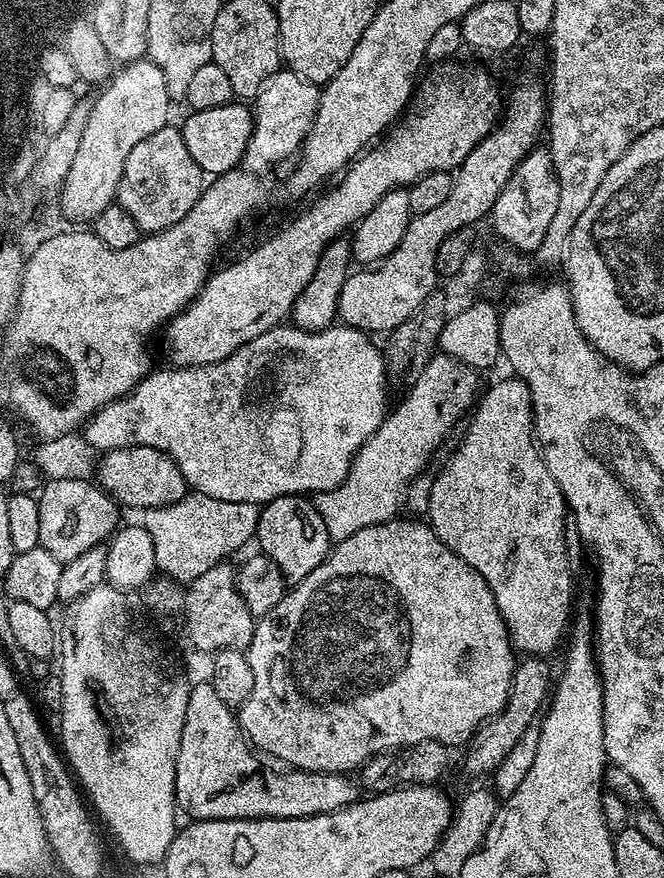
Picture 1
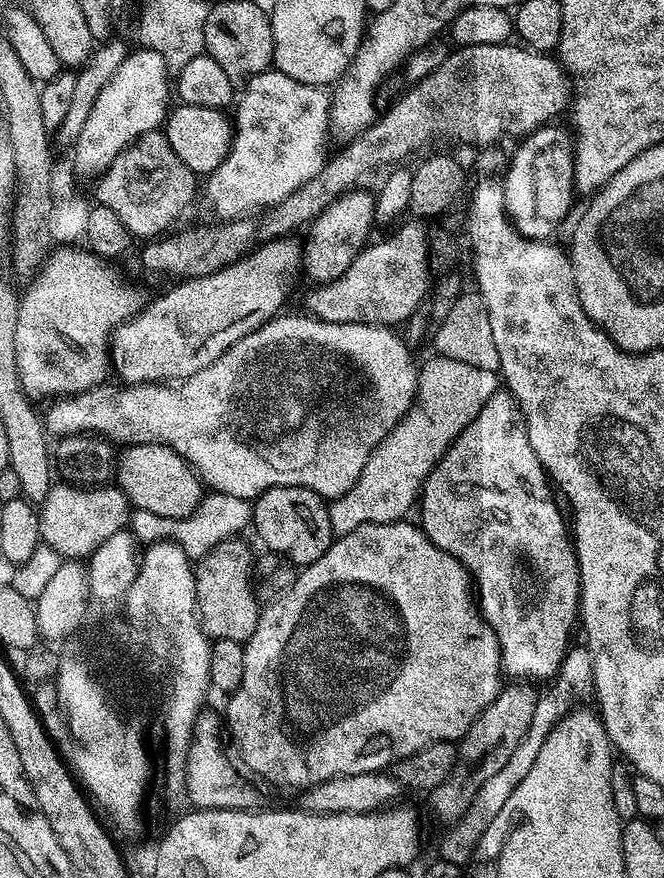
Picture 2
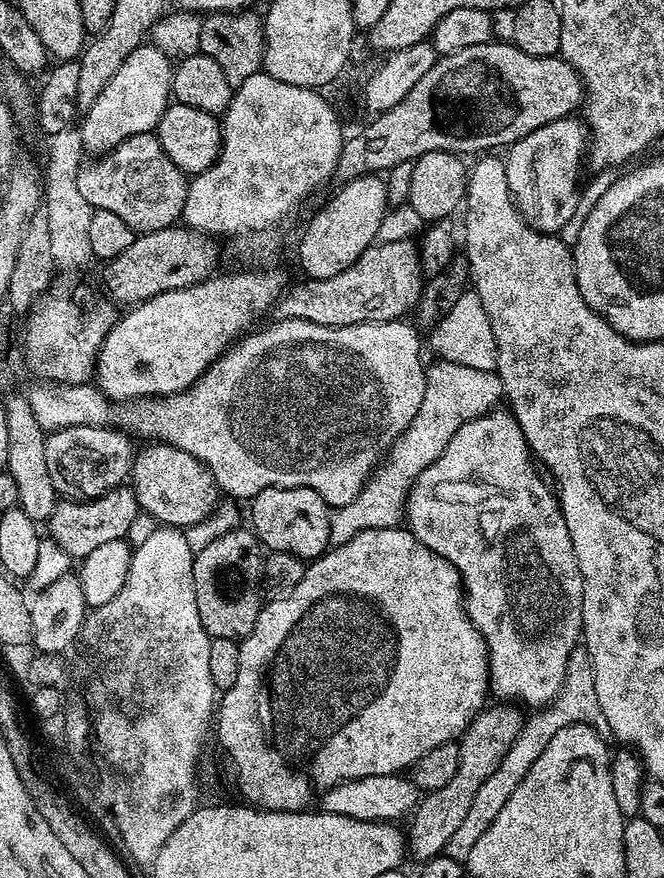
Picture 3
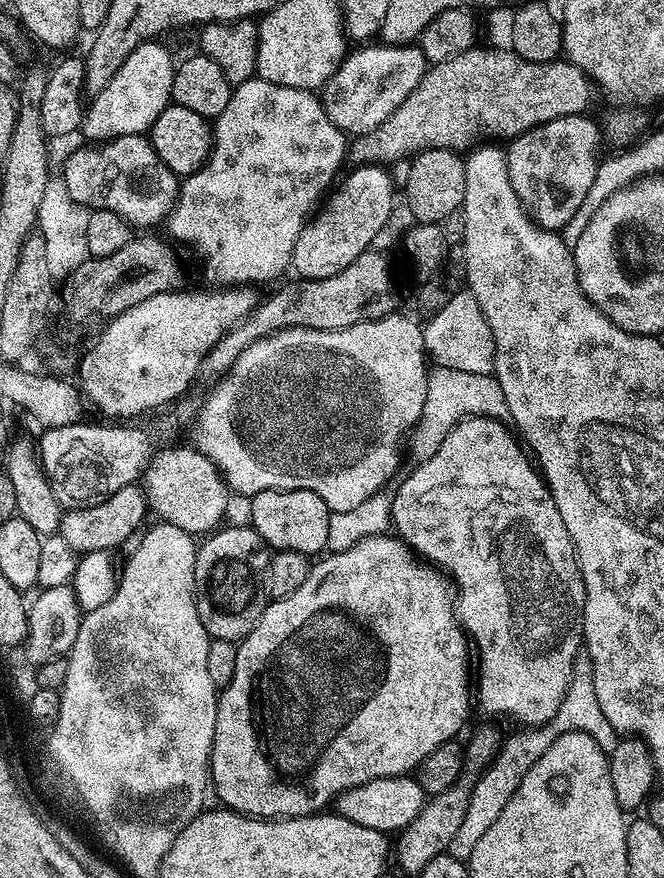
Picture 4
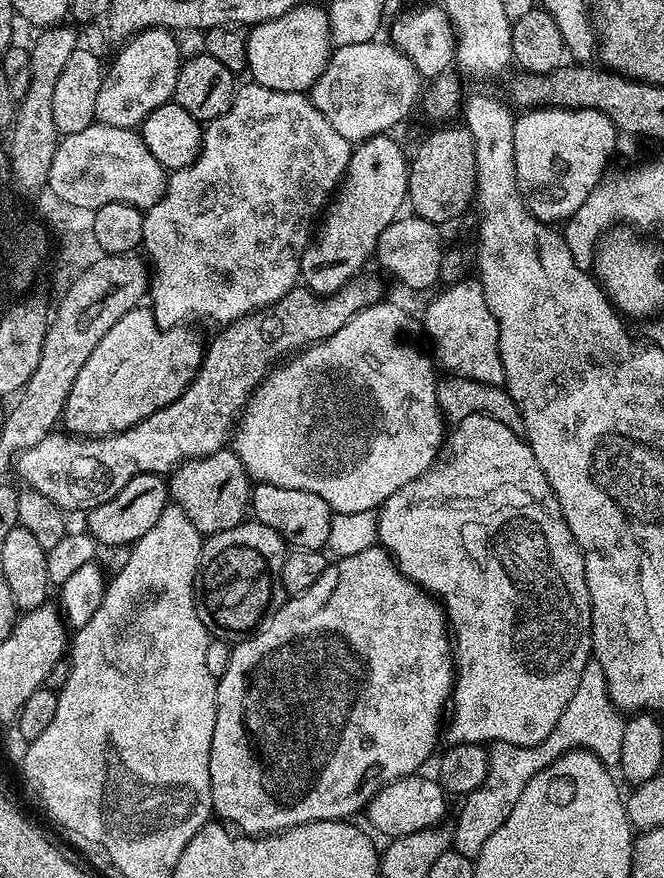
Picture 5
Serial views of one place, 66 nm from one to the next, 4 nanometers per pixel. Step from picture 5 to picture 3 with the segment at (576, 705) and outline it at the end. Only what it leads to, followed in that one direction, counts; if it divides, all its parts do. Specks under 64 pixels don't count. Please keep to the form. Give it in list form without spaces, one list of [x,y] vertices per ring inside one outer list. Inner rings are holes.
[[[578,646],[572,651],[566,666],[566,678],[562,682],[558,694],[548,705],[533,711],[531,715],[525,719],[524,729],[518,734],[518,738],[512,743],[510,750],[506,750],[498,770],[494,770],[494,774],[490,774],[490,778],[486,778],[486,782],[482,782],[482,786],[478,786],[478,794],[474,794],[474,803],[470,805],[466,819],[459,824],[458,831],[451,836],[450,842],[446,842],[443,855],[461,862],[468,861],[470,850],[474,850],[478,838],[482,838],[482,834],[486,834],[486,830],[490,830],[490,826],[494,822],[494,818],[498,818],[502,806],[506,806],[506,802],[510,802],[510,794],[514,794],[514,790],[518,790],[518,782],[522,782],[522,778],[526,778],[530,766],[534,766],[538,754],[542,754],[546,742],[550,742],[550,738],[554,738],[554,734],[558,734],[558,730],[571,724],[588,724],[599,736],[605,738],[612,736],[610,726],[606,722],[606,714],[602,714],[602,706],[598,706],[598,690],[594,690],[594,670],[587,648]]]

